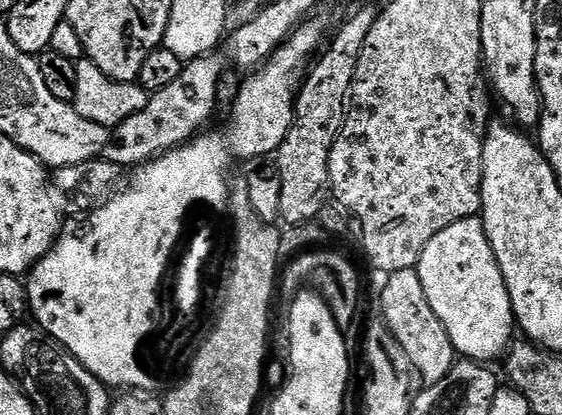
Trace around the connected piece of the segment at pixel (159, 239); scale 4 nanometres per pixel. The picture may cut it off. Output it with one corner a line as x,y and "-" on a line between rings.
313,21
302,22
268,62
246,77
250,78
242,84
233,102
229,130
198,133
185,145
176,146
144,166
136,167
129,190
122,189
107,205
96,207
82,226
66,225
52,252
40,258
28,271
28,309
37,317
36,325
58,346
76,356
106,387
122,386
122,391
133,392
139,384
146,383
135,367
137,341
143,340
145,326
151,325
153,294
159,288
162,268
167,268
169,246
175,245
177,222
183,221
185,206
192,204
193,198
225,198
229,191
225,173
236,158
273,156
283,144
293,123
293,104
297,101
303,75
311,59
322,49
321,26

